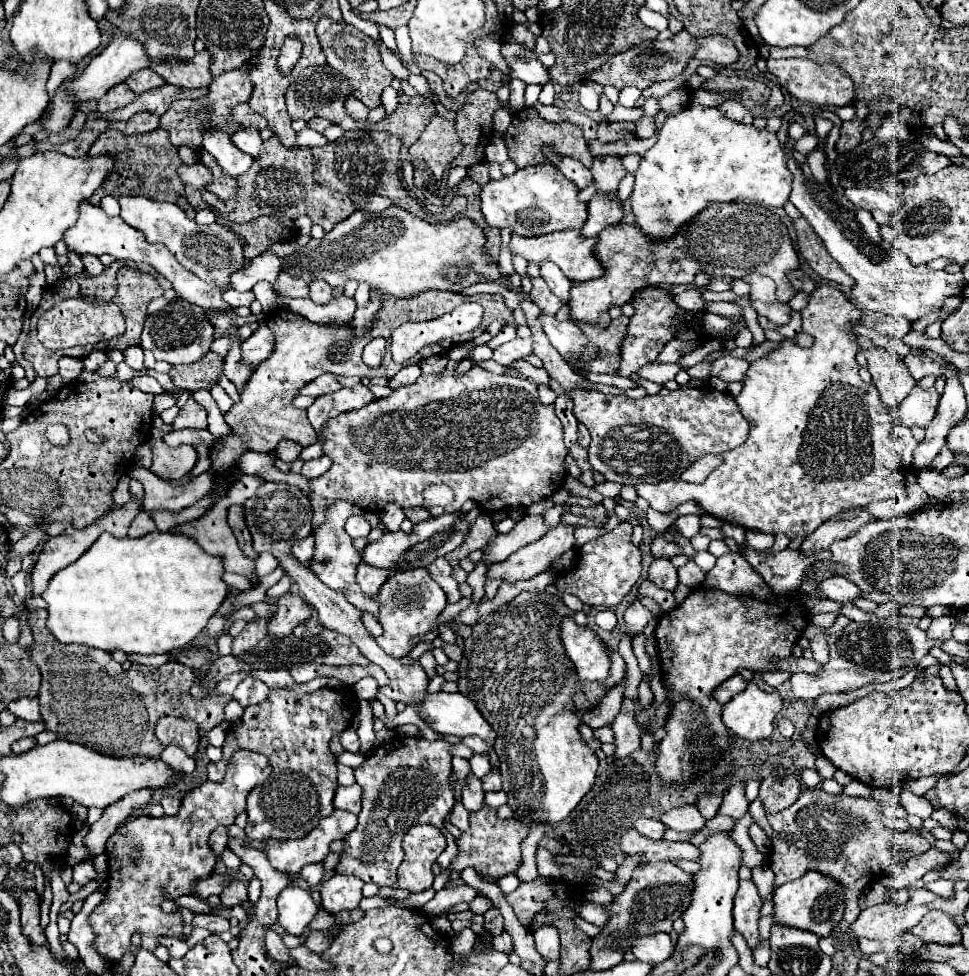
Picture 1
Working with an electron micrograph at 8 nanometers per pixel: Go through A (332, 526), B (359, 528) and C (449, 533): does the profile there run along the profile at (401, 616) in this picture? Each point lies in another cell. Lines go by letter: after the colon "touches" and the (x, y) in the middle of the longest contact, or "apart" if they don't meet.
A: touches (380, 606)
B: apart
C: touches (409, 569)

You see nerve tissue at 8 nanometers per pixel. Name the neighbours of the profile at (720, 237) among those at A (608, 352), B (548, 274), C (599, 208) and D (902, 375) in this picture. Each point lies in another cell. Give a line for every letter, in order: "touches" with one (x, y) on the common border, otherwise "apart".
A: touches (596, 325)
B: touches (569, 293)
C: touches (607, 226)
D: apart

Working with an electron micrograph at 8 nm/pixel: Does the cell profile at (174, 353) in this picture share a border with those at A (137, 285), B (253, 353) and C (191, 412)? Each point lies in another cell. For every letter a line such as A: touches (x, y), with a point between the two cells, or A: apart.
A: touches (142, 330)
B: apart
C: apart

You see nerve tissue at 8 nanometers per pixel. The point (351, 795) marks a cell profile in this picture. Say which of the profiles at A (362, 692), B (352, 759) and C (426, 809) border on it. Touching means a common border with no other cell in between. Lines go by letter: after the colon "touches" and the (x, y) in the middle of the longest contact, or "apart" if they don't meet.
A: apart
B: apart
C: touches (360, 797)

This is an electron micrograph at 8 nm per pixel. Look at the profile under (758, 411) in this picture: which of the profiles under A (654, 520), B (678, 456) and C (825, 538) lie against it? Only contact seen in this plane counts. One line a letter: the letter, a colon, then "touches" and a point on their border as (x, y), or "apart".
A: touches (659, 511)
B: touches (748, 429)
C: touches (818, 527)

